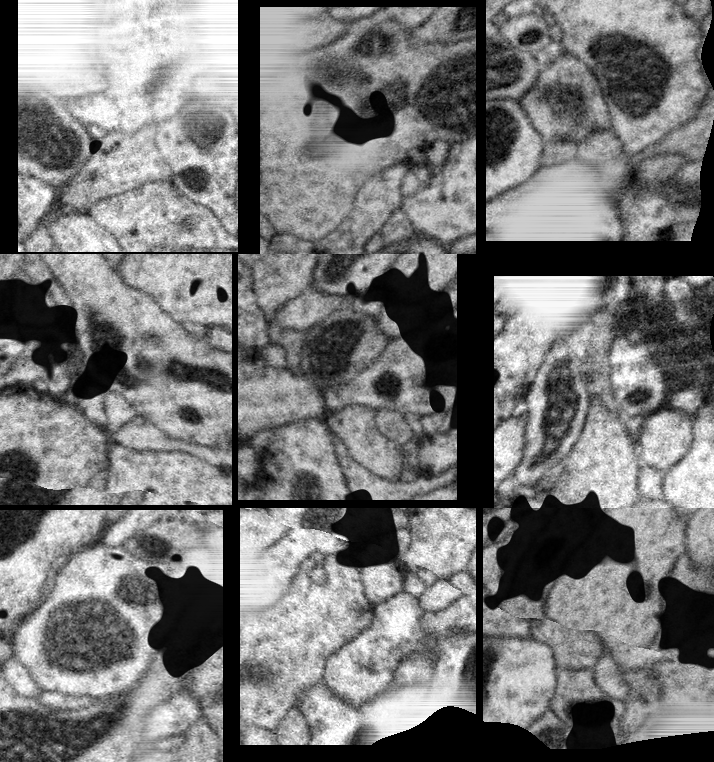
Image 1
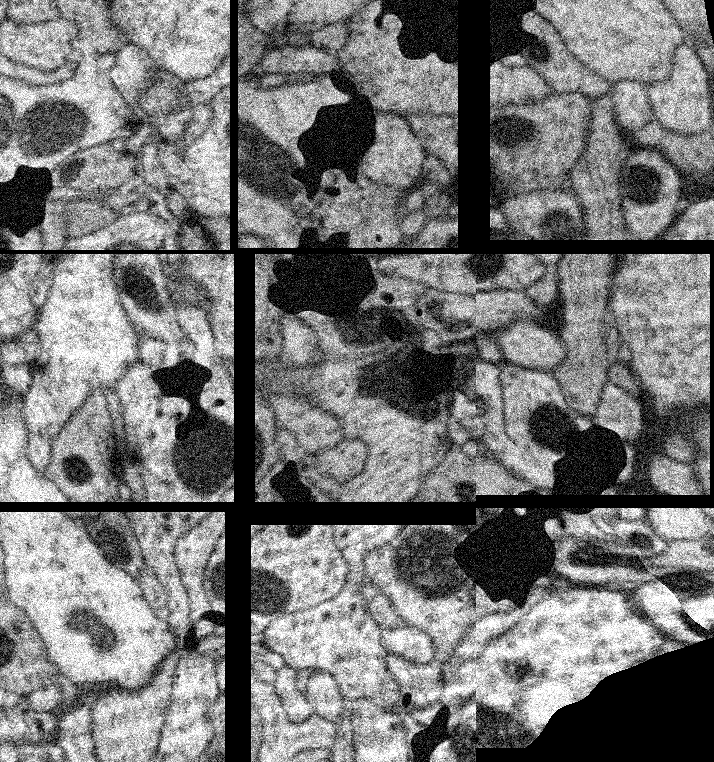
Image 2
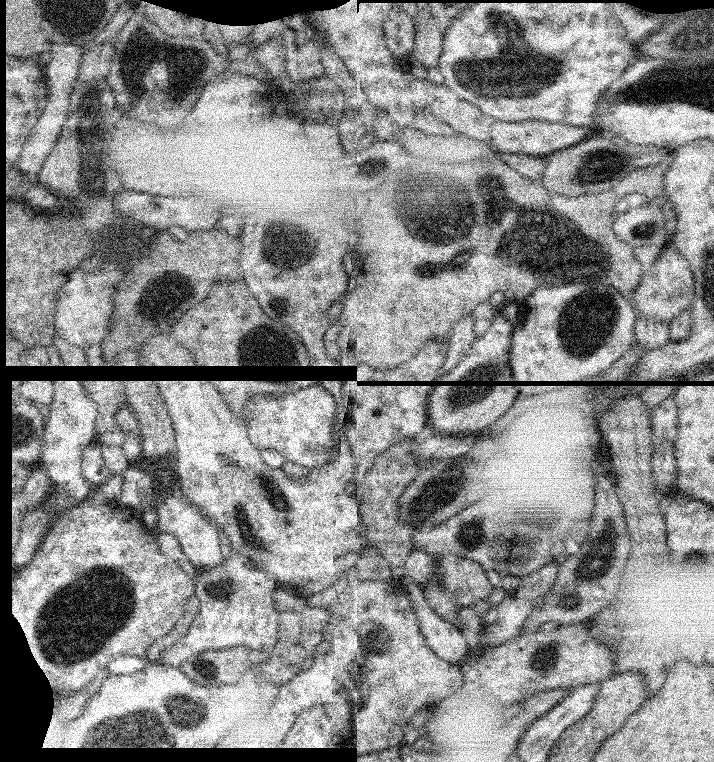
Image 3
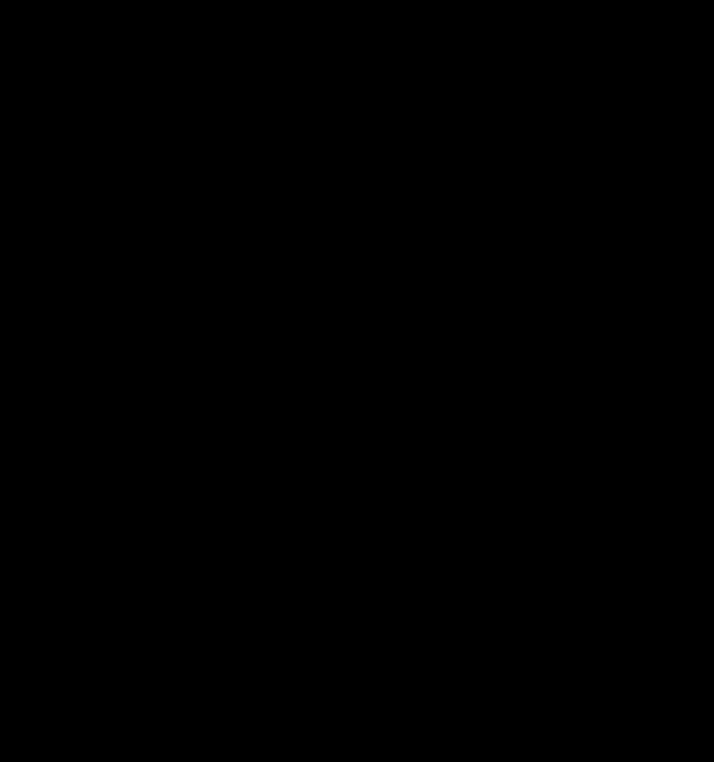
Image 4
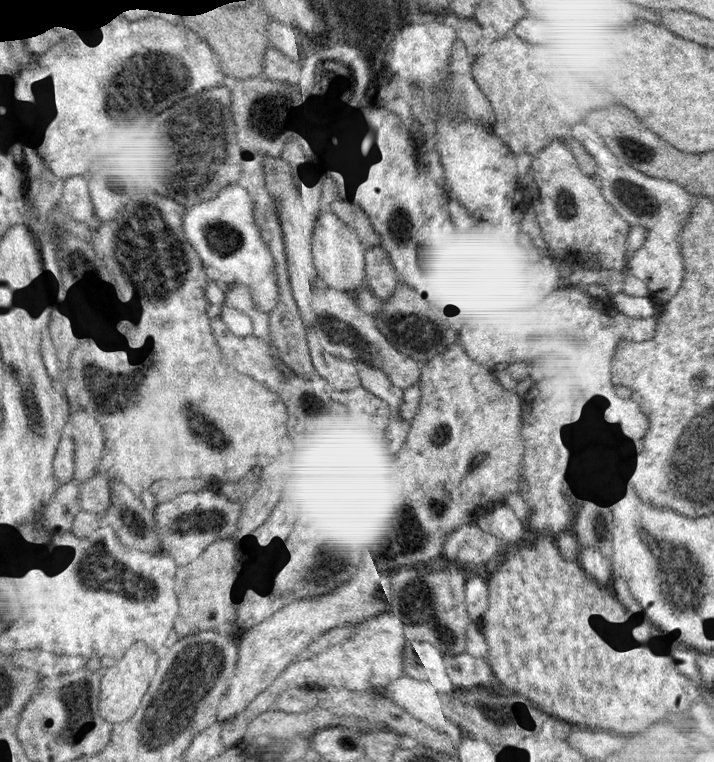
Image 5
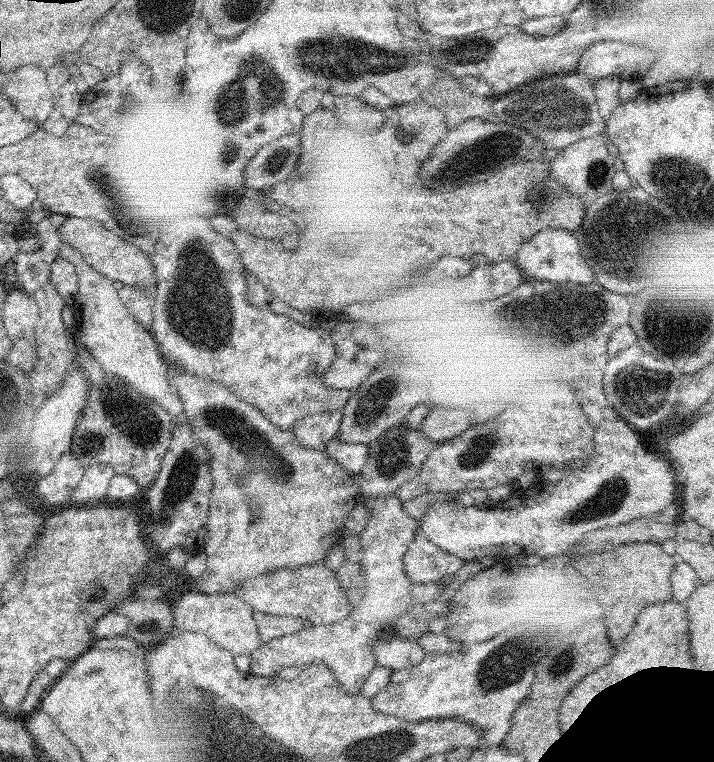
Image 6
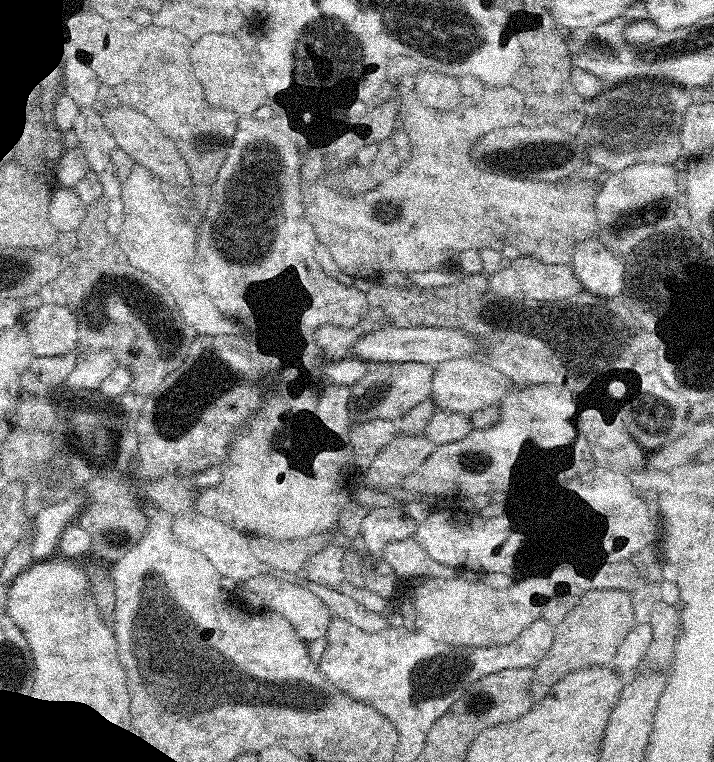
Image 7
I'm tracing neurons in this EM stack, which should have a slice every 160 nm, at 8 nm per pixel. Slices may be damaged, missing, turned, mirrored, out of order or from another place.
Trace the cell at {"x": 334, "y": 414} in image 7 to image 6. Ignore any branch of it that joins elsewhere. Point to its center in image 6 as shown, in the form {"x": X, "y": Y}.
{"x": 317, "y": 431}

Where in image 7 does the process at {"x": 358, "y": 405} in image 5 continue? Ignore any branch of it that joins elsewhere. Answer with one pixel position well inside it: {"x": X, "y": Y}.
{"x": 255, "y": 256}

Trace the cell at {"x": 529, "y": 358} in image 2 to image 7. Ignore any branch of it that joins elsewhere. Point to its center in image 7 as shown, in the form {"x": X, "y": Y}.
{"x": 465, "y": 385}

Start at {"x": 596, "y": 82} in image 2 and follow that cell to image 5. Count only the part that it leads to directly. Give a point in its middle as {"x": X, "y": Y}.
{"x": 702, "y": 173}

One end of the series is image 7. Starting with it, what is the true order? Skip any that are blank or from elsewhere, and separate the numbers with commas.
7, 6, 5, 1, 3, 2

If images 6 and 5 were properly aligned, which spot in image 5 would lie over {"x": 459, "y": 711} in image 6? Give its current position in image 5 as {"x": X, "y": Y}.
{"x": 692, "y": 244}

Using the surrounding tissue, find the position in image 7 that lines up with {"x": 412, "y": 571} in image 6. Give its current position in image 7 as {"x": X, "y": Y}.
{"x": 396, "y": 553}

